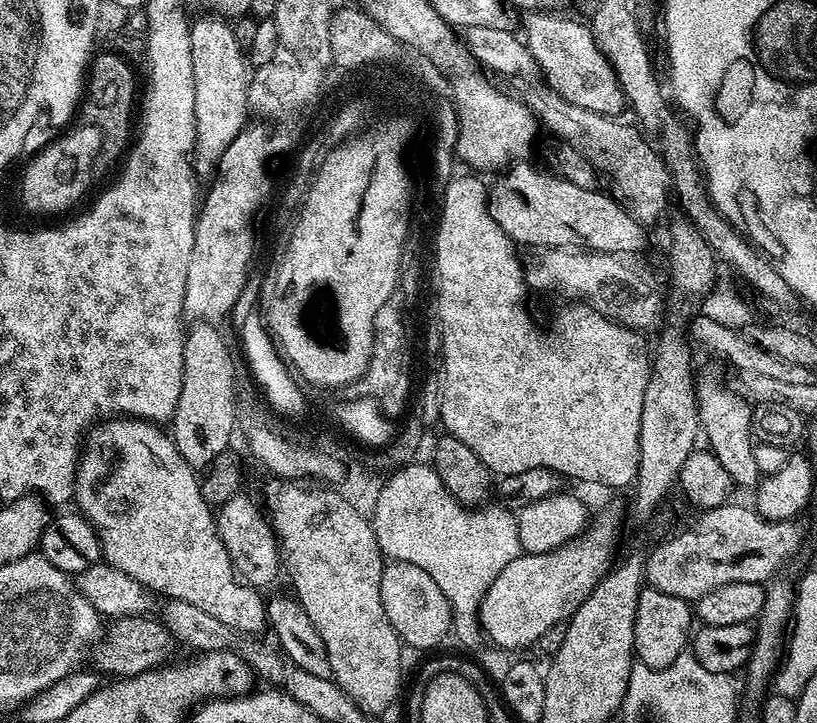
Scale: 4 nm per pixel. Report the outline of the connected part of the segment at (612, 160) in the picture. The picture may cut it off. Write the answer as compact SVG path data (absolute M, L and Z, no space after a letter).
M532 84L522 93L524 103L537 121L543 127L545 124L563 143L578 150L597 173L604 175L605 172L612 179L611 197L635 220L643 226L654 223L668 206L670 177L664 161L656 160L661 153L658 151L652 156L653 152L648 152L648 148L640 144L640 138L645 133L636 136L636 132L632 132L632 122L622 122L620 118L582 109L581 106L576 106L558 93L552 92L549 87L539 86Z

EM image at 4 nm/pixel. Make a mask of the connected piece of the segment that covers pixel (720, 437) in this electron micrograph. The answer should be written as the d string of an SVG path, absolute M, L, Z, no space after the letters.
M708 382L697 387L697 412L699 414L701 431L706 436L709 450L720 462L724 472L731 478L733 485L748 490L755 489L761 479L757 462L754 460L755 448L752 435L753 409L737 391Z

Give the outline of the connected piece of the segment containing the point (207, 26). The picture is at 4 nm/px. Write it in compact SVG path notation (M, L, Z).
M208 14L201 20L191 21L190 51L194 62L194 116L196 118L196 142L194 145L194 167L201 177L215 173L222 154L230 142L246 126L250 118L247 102L250 68L246 63L246 52L234 38L233 25L223 15Z

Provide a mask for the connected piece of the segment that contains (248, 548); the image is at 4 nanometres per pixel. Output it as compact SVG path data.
M245 494L231 496L224 504L219 505L215 513L216 529L222 538L222 546L226 546L226 554L230 554L236 575L246 584L251 584L257 590L264 590L267 584L276 580L278 572L278 545L272 535L272 526L261 505L256 504Z

